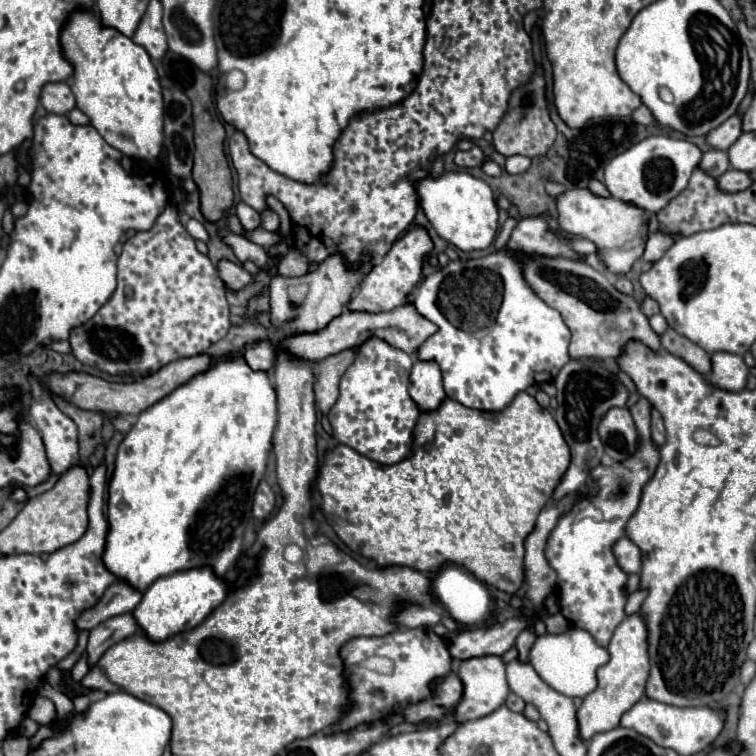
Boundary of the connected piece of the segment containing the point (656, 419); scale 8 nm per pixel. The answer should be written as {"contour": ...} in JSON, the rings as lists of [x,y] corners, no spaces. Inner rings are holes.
{"contour":[[[652,408],[652,440],[656,446],[662,446],[666,440],[666,432],[664,432],[664,424],[662,424],[662,416],[656,408]]]}

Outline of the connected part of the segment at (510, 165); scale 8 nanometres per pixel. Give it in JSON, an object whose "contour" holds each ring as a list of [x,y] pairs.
{"contour":[[[514,154],[514,156],[508,156],[508,160],[506,160],[506,172],[508,174],[522,174],[524,170],[528,170],[530,164],[532,164],[532,160],[528,156]]]}

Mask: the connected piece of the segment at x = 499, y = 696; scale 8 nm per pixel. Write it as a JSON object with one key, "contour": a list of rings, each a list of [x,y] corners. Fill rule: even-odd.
{"contour":[[[480,656],[480,658],[468,658],[458,662],[458,676],[464,682],[464,696],[456,708],[456,720],[468,722],[482,716],[488,716],[496,708],[500,708],[508,696],[508,684],[506,679],[506,665],[502,662],[502,656]]]}

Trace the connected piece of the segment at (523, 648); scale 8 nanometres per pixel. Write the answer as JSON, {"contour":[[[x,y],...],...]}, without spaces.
{"contour":[[[526,628],[526,630],[522,630],[522,632],[518,634],[518,638],[516,638],[516,648],[518,648],[518,652],[520,652],[518,660],[526,660],[526,662],[528,662],[528,652],[530,652],[534,640],[536,640],[536,634],[534,634],[530,628]]]}

